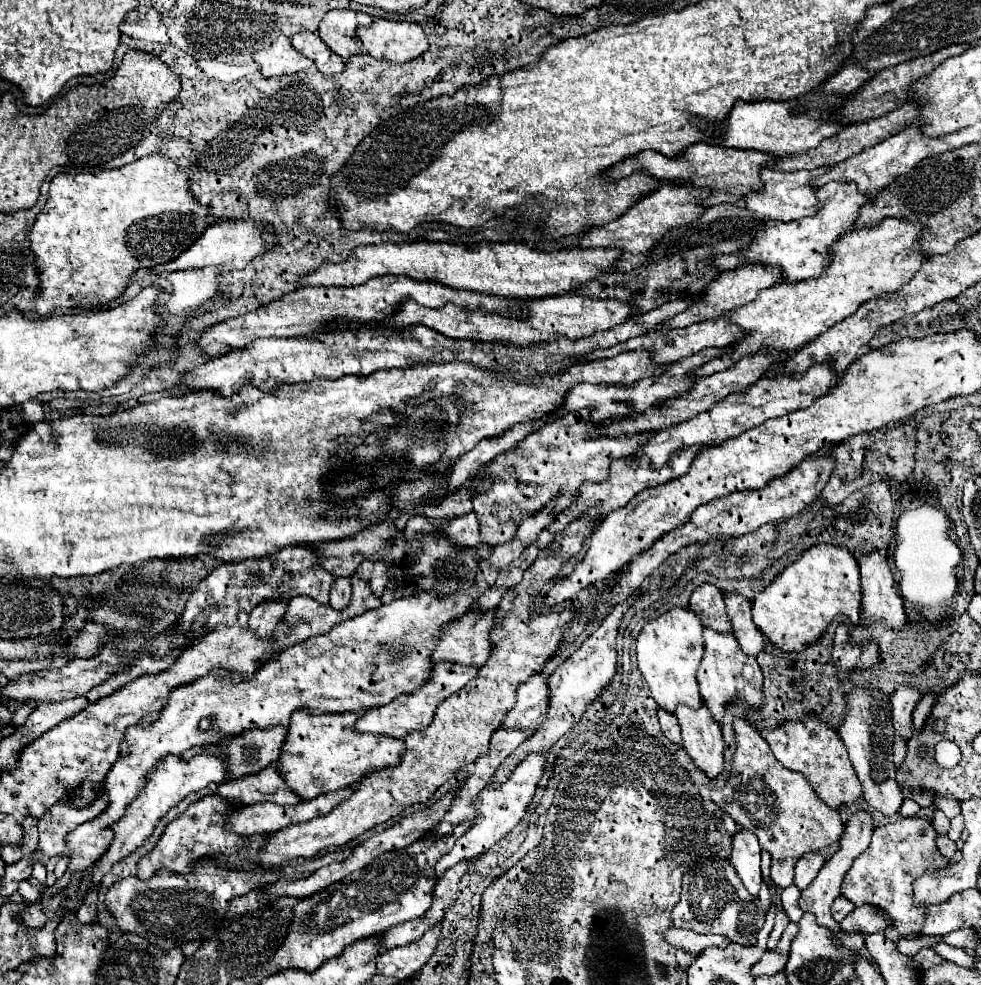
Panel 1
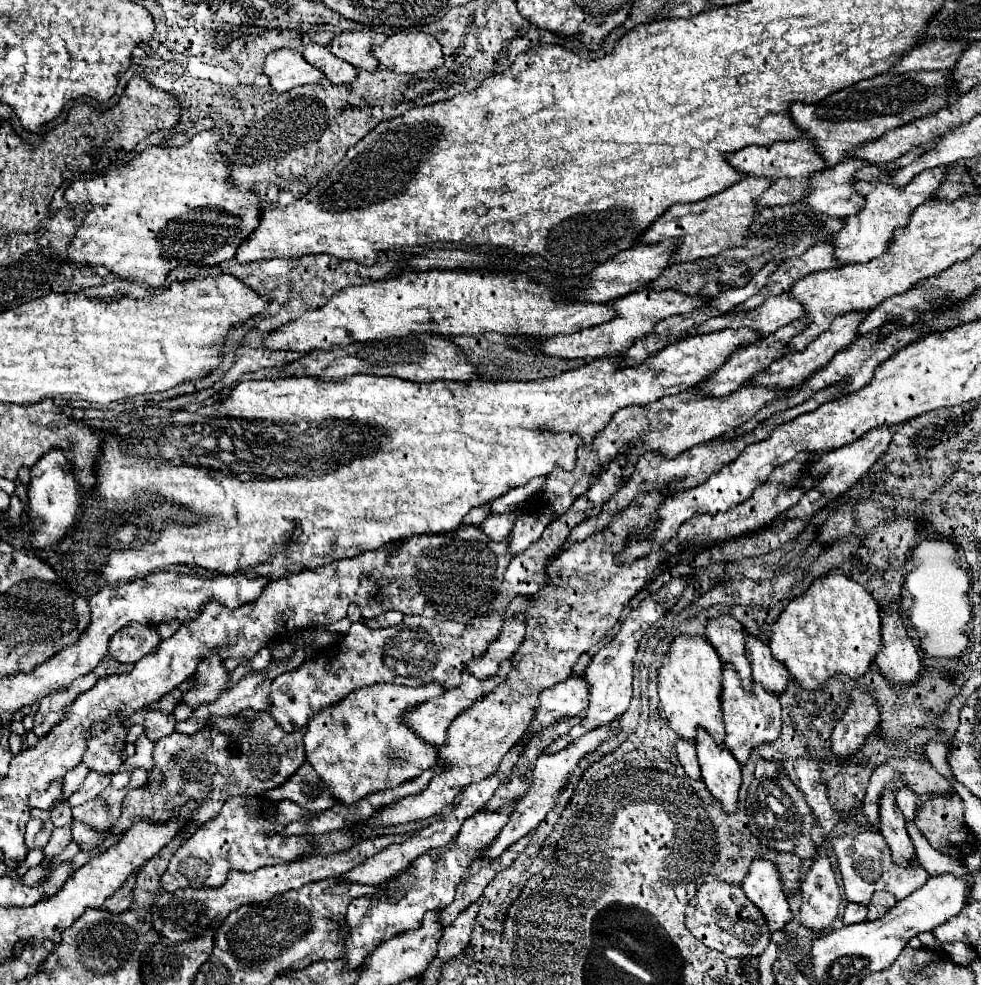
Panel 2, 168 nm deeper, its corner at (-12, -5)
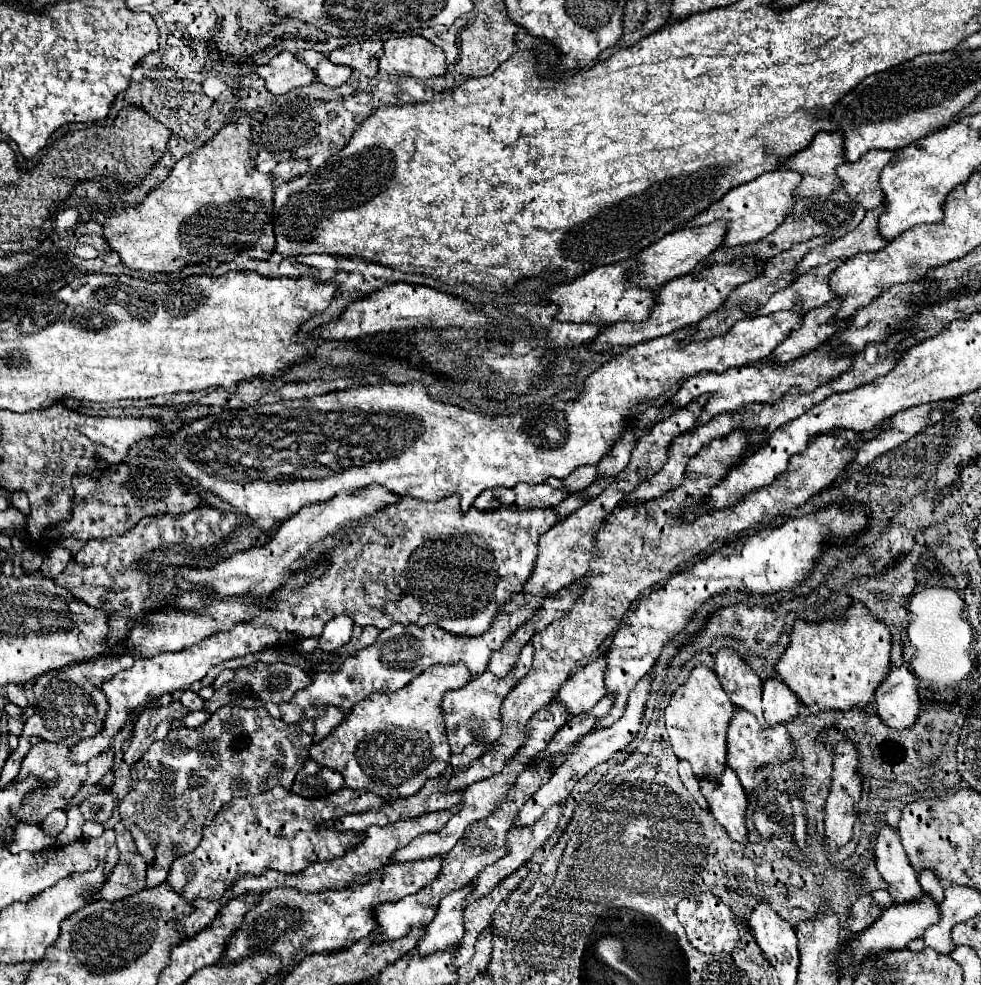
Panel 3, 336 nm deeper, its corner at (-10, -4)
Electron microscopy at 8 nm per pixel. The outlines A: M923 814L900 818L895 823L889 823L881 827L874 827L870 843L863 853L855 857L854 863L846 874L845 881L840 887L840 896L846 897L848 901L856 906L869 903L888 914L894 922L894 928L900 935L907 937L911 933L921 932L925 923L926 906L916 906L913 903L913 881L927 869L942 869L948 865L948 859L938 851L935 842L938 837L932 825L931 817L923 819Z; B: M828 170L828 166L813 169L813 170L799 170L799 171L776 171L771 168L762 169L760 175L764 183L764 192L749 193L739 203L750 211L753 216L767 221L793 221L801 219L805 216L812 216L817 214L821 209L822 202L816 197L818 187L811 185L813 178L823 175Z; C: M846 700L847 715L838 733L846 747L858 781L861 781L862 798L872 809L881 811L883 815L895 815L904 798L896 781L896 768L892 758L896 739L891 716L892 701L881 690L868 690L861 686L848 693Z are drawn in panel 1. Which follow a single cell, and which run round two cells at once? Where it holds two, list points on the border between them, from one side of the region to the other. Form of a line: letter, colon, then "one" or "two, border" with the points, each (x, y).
A: one
B: one
C: one

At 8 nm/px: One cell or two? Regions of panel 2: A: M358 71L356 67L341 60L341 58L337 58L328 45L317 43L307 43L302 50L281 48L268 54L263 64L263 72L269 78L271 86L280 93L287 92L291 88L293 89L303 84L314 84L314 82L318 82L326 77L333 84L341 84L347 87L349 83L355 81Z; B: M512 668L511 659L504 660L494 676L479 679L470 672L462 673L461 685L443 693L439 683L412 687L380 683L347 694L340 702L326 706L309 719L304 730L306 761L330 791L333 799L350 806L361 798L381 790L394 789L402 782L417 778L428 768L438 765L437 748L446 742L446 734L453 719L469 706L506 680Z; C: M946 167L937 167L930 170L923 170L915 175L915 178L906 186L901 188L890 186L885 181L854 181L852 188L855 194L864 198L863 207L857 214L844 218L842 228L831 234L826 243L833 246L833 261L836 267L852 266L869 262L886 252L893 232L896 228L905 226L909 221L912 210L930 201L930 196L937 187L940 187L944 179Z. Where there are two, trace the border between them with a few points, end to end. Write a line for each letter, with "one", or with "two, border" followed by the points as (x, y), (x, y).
A: two, border (302, 50), (302, 55), (325, 77)
B: two, border (442, 693), (409, 707), (401, 715), (401, 720), (418, 737), (437, 747)
C: one

